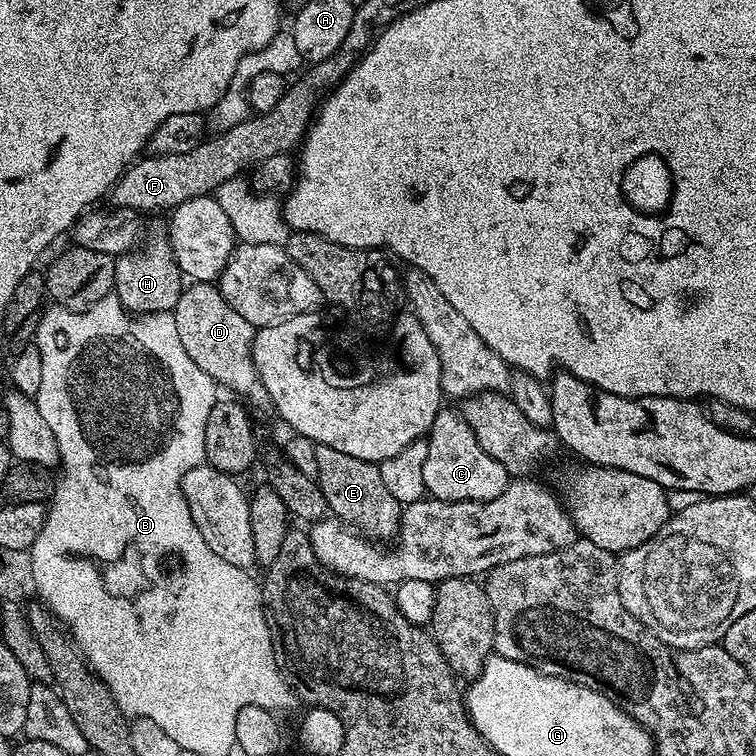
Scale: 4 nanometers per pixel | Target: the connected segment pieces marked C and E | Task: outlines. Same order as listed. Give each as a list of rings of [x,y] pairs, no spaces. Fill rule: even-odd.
[[[448,406],[441,407],[434,418],[432,428],[426,437],[426,467],[422,470],[425,493],[433,500],[449,500],[449,502],[482,502],[490,498],[498,498],[502,490],[510,483],[506,466],[502,462],[494,462],[482,446],[478,446],[478,438],[474,430],[464,421],[459,411],[451,412]]]
[[[321,444],[316,445],[316,457],[318,474],[314,479],[326,498],[329,513],[373,542],[391,541],[400,530],[402,505],[382,482],[380,465],[353,458],[351,454],[342,454],[342,450],[334,450],[334,446]]]

